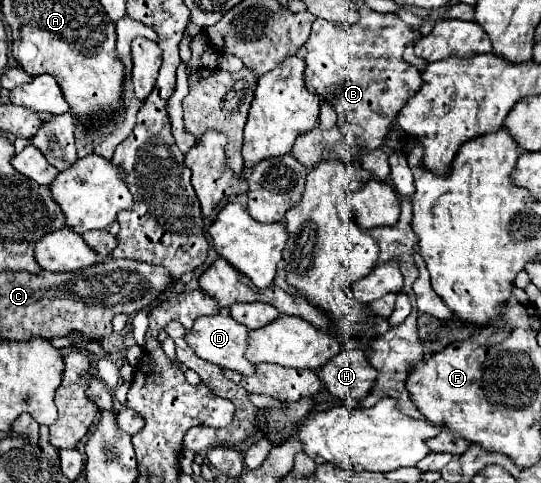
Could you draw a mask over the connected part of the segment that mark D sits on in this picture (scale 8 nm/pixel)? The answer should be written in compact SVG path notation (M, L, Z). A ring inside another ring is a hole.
M213 314L213 316L201 316L195 320L193 328L185 334L185 342L191 346L191 350L199 356L205 358L211 364L217 364L221 368L229 368L235 370L239 374L253 374L255 366L249 364L249 360L245 360L245 342L247 342L247 326L241 326L239 322L233 322L233 318L229 314Z

